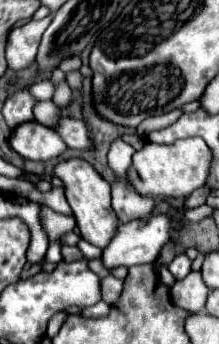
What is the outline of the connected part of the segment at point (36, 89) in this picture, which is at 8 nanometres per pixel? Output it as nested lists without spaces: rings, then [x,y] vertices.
[[[50,80],[38,82],[38,84],[32,84],[28,92],[30,92],[36,100],[52,100],[52,96],[54,96],[54,84],[52,84]]]

